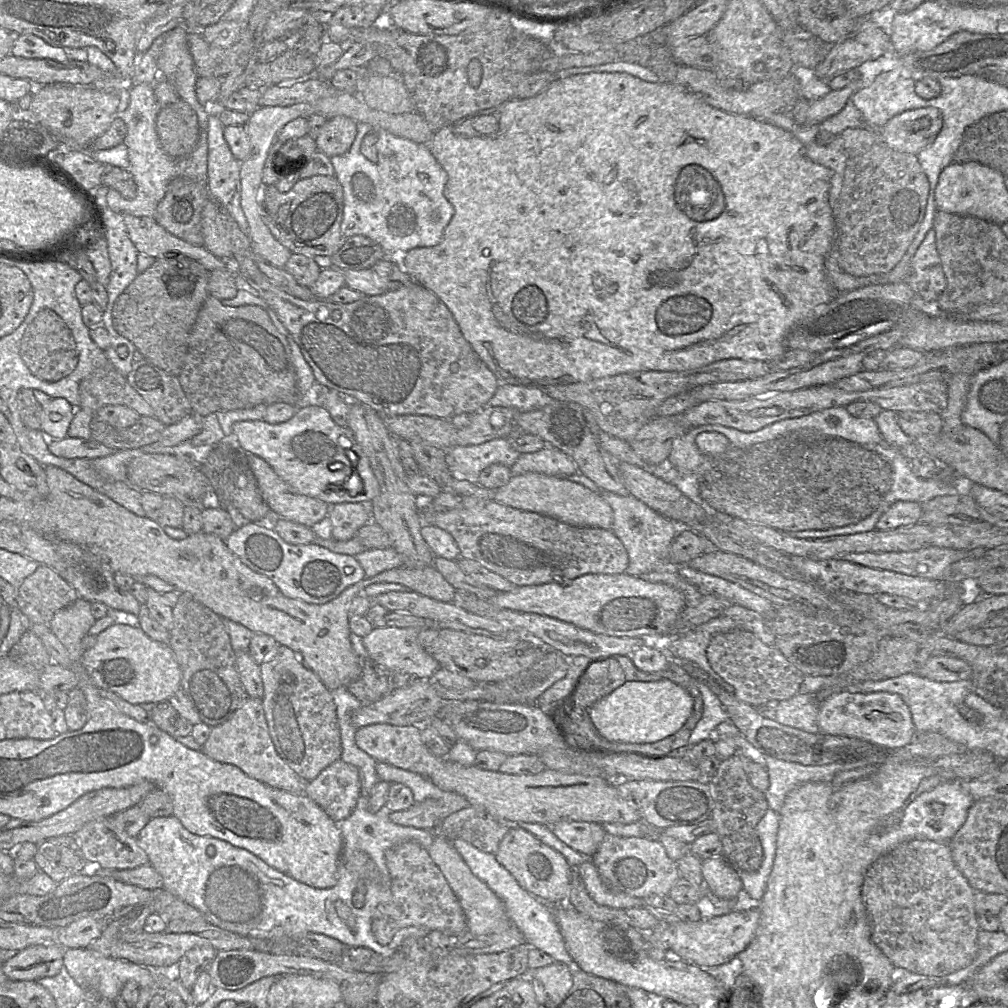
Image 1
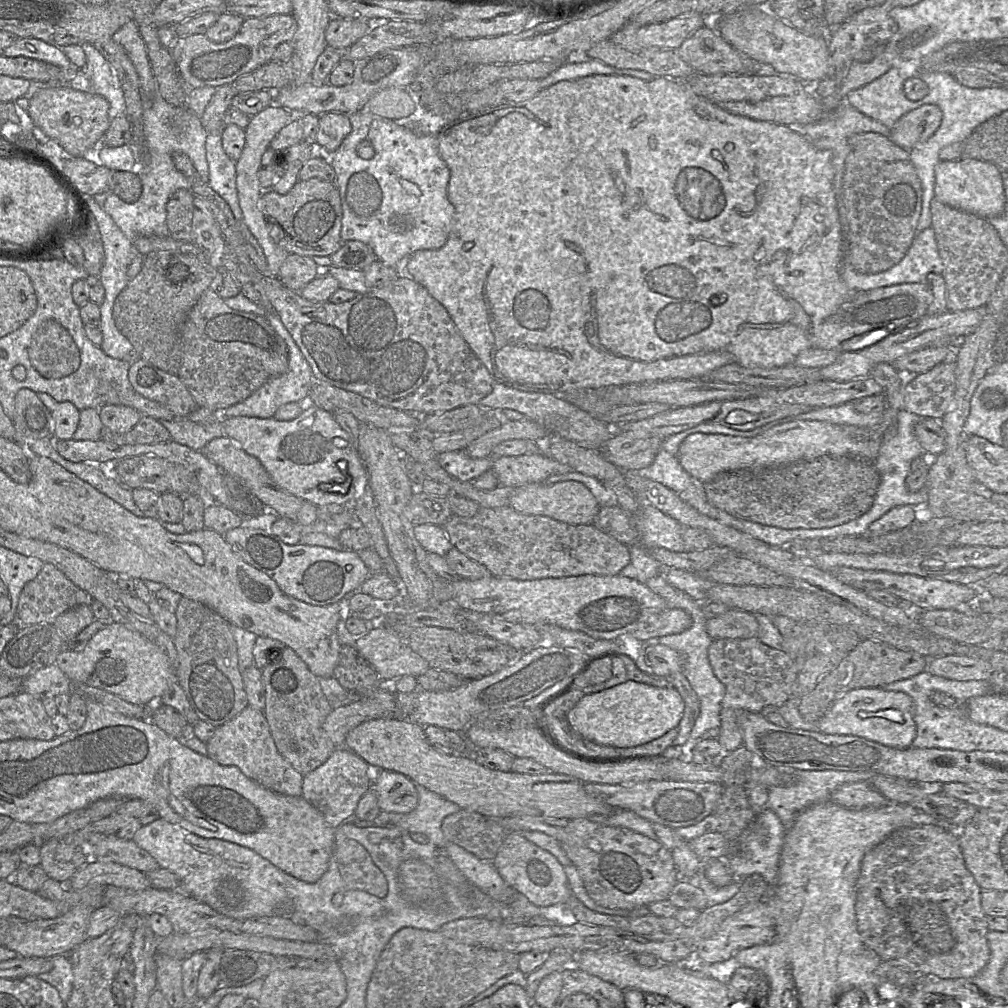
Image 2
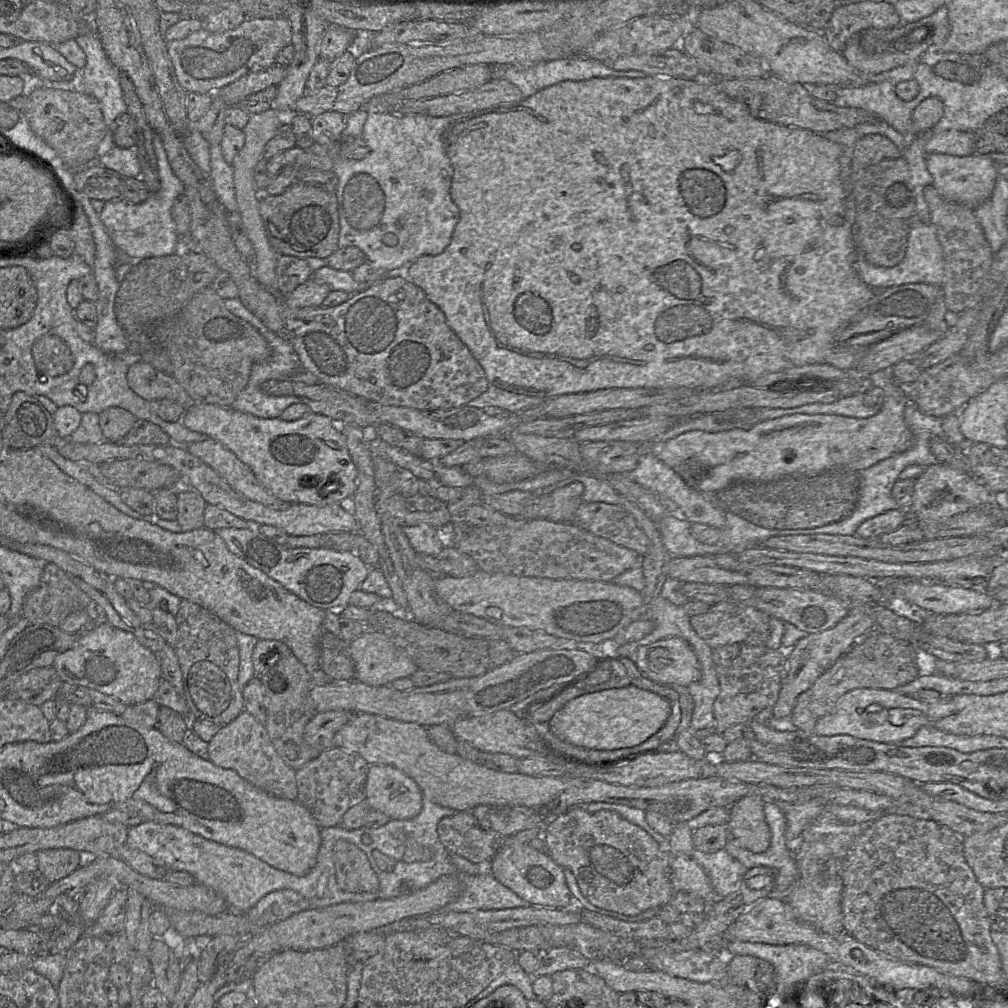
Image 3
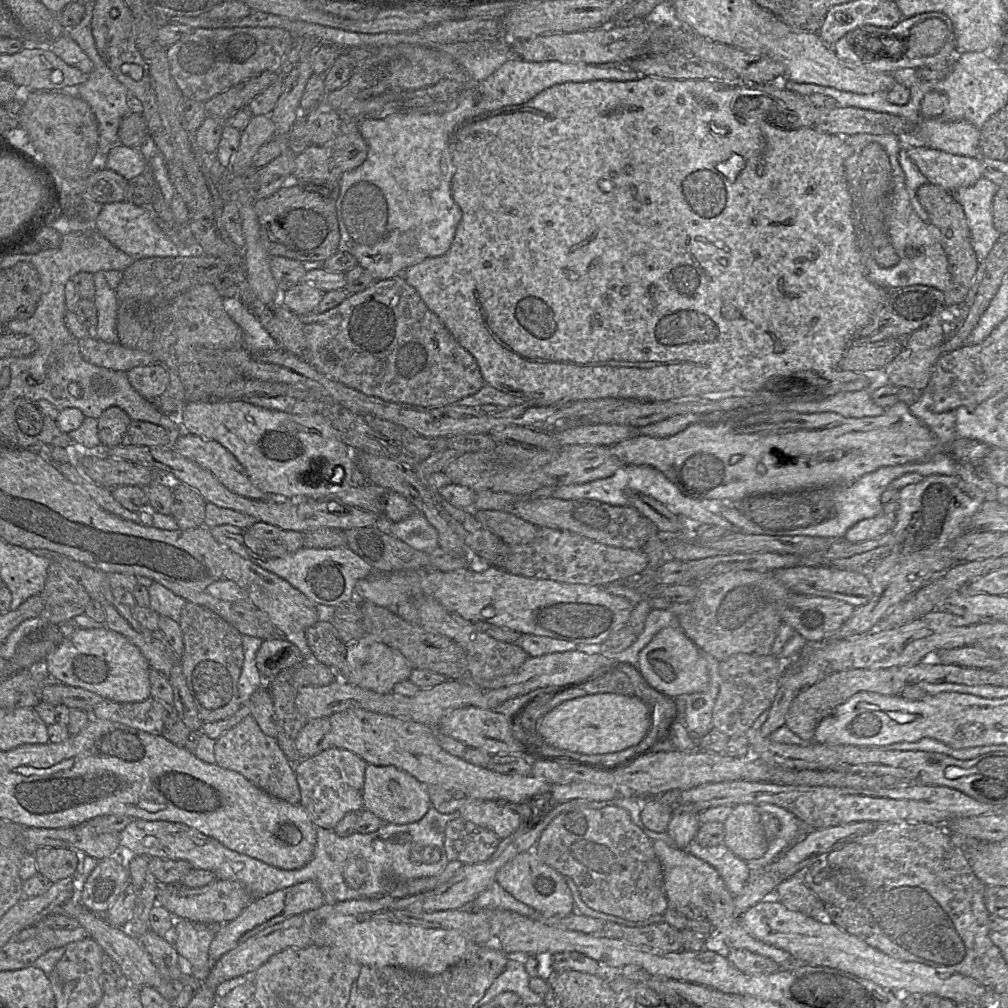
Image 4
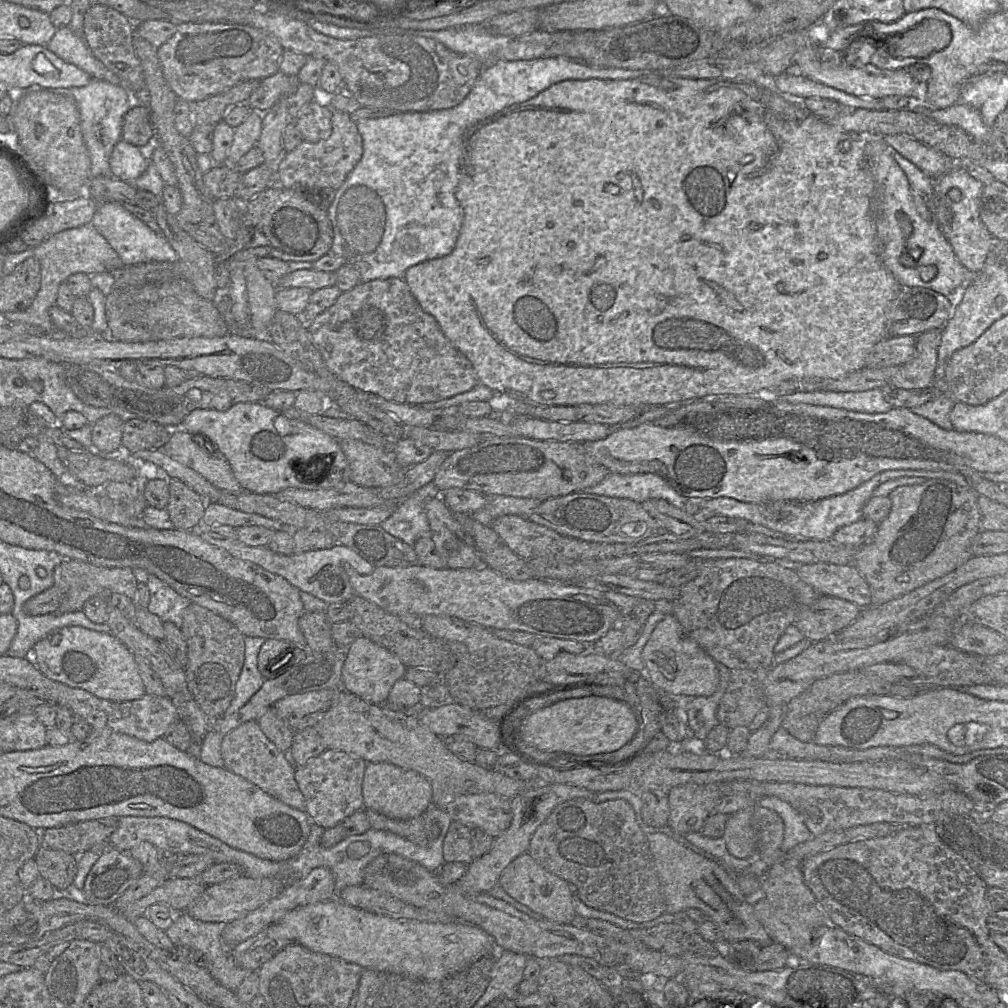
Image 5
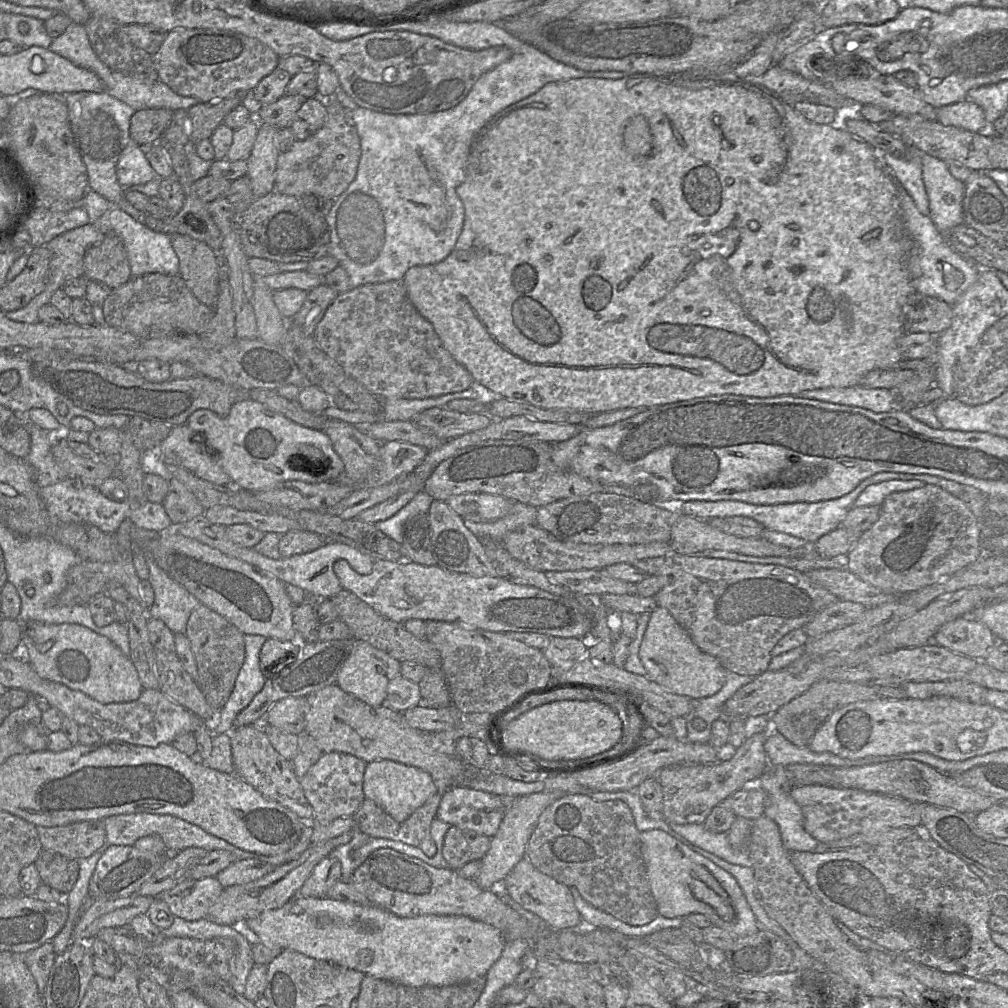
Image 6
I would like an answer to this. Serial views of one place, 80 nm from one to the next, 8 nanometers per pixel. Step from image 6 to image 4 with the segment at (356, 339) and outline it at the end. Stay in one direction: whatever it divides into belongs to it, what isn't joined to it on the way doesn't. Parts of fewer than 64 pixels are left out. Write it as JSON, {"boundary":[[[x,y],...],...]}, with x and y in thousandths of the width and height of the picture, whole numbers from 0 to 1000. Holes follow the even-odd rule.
{"boundary":[[[393,273],[385,277],[372,278],[360,289],[346,292],[336,303],[327,308],[320,311],[310,310],[297,314],[306,341],[306,360],[325,375],[351,385],[360,391],[373,393],[386,399],[419,404],[439,404],[473,390],[481,382],[472,356],[452,338],[436,314],[425,307],[413,287],[406,283],[401,275]]]}

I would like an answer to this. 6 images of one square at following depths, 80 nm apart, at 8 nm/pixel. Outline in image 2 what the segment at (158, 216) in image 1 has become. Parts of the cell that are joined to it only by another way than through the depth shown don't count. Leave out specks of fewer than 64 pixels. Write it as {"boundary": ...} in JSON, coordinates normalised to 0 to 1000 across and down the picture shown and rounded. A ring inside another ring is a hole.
{"boundary":[[[178,188],[170,193],[165,203],[165,222],[169,234],[180,240],[190,240],[190,215],[192,192],[189,188]]]}

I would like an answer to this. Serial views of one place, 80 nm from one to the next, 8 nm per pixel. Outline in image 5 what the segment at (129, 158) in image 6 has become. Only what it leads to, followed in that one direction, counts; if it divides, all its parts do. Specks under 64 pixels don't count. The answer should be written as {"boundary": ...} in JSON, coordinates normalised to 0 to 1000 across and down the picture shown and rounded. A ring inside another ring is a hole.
{"boundary":[[[120,138],[112,147],[108,162],[110,174],[132,181],[145,170],[147,151]]]}

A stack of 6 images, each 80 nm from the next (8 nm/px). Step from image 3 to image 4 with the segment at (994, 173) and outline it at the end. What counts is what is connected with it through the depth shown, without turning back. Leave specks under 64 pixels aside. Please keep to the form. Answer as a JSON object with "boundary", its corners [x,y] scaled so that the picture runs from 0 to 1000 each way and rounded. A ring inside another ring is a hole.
{"boundary":[[[902,146],[901,155],[923,182],[943,190],[975,177],[978,165],[971,156],[941,153],[922,146]]]}

